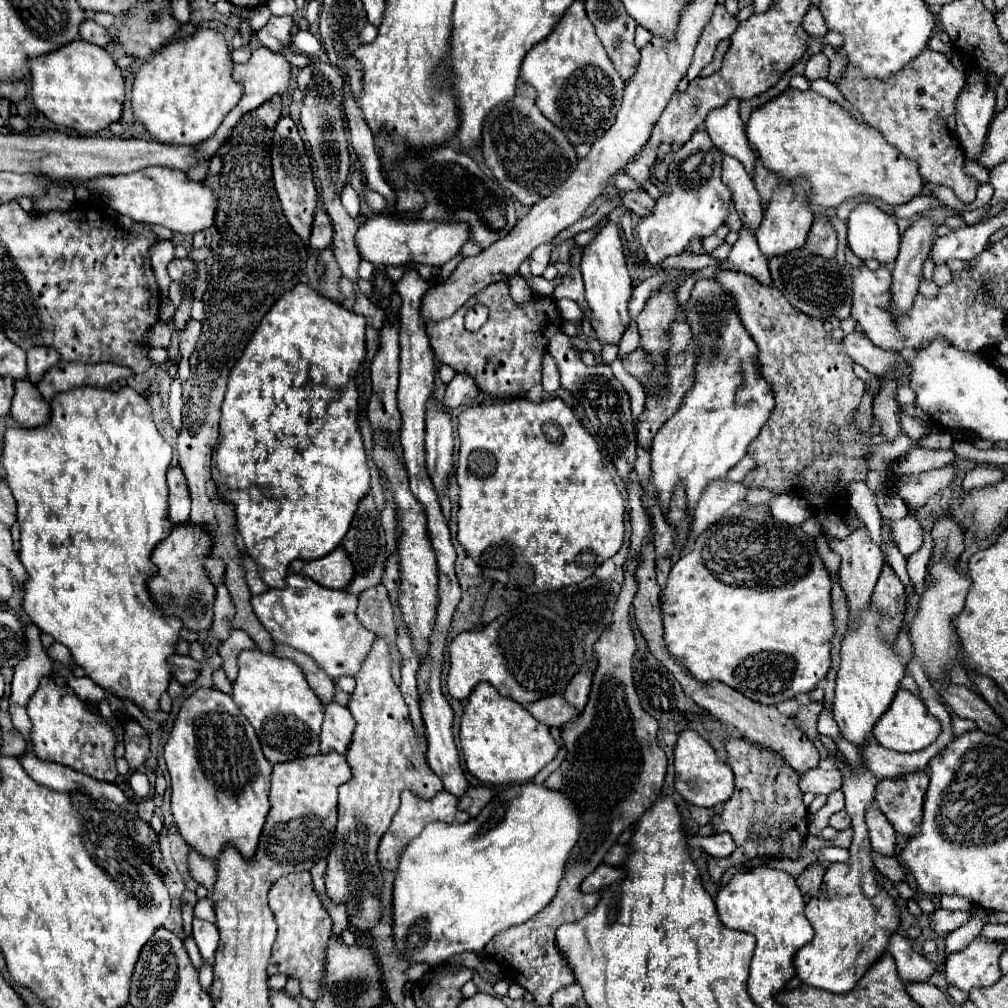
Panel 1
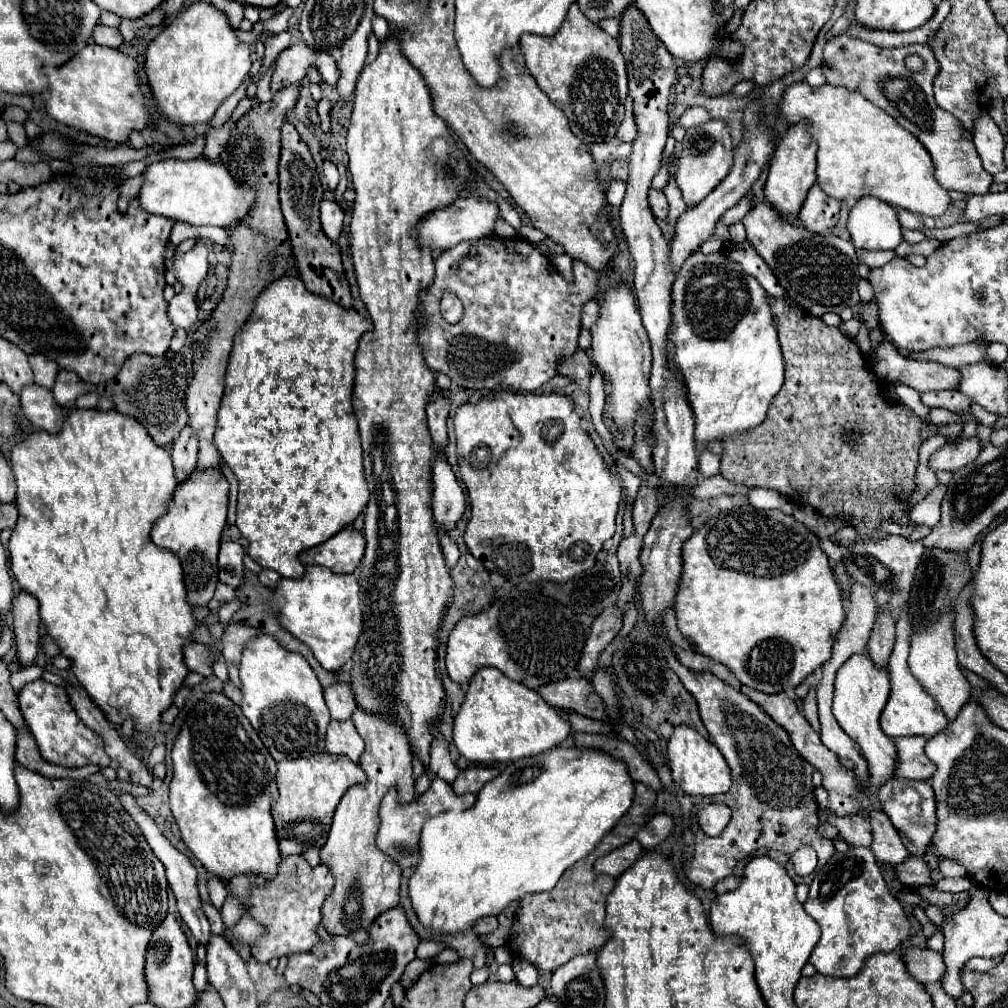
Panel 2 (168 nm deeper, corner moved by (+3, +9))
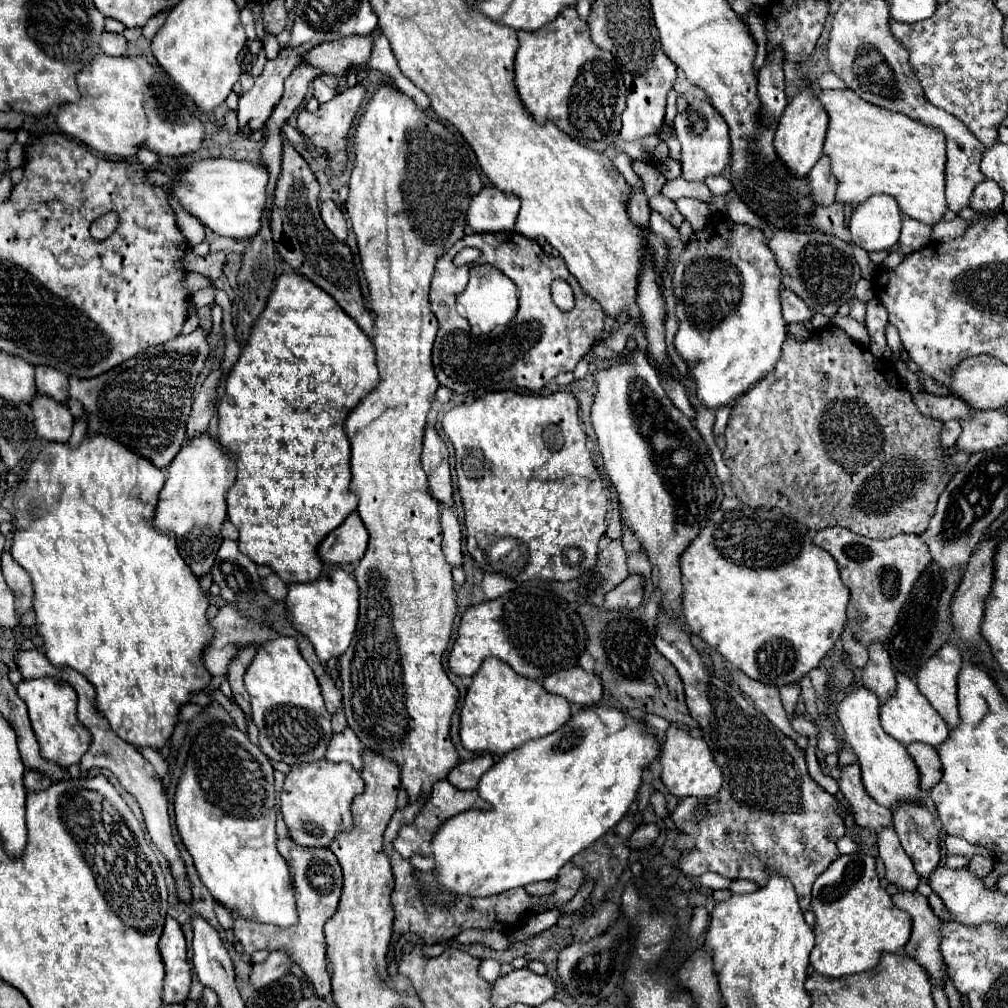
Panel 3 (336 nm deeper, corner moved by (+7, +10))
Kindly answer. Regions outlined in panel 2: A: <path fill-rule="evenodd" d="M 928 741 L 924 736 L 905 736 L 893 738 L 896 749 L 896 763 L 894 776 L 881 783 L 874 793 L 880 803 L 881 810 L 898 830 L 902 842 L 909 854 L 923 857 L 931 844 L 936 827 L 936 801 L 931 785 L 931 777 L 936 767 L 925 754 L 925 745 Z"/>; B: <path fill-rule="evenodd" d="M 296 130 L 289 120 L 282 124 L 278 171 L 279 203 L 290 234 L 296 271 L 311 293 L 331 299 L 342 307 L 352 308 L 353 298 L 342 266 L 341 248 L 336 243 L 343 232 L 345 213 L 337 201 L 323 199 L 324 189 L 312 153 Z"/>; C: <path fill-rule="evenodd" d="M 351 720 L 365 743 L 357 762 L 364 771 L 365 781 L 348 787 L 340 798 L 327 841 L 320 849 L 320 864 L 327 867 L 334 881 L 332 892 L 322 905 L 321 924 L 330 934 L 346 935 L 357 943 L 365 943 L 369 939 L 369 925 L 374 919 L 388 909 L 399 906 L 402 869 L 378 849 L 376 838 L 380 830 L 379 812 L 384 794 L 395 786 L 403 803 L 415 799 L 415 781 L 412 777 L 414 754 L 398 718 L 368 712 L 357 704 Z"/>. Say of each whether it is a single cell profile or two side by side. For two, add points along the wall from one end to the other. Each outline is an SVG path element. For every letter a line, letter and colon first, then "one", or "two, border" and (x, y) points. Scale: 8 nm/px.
A: two, border (894, 776), (905, 779), (927, 779), (929, 781)
B: two, border (323, 199), (318, 208), (321, 230), (335, 242)
C: one

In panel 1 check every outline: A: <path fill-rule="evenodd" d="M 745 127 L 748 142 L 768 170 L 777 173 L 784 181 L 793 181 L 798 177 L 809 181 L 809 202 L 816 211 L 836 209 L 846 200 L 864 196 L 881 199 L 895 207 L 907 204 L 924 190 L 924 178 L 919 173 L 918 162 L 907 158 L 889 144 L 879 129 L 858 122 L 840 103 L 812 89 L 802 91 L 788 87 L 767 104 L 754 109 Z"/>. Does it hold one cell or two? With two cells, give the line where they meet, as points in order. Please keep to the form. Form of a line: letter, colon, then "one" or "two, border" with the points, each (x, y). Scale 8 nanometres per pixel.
A: one

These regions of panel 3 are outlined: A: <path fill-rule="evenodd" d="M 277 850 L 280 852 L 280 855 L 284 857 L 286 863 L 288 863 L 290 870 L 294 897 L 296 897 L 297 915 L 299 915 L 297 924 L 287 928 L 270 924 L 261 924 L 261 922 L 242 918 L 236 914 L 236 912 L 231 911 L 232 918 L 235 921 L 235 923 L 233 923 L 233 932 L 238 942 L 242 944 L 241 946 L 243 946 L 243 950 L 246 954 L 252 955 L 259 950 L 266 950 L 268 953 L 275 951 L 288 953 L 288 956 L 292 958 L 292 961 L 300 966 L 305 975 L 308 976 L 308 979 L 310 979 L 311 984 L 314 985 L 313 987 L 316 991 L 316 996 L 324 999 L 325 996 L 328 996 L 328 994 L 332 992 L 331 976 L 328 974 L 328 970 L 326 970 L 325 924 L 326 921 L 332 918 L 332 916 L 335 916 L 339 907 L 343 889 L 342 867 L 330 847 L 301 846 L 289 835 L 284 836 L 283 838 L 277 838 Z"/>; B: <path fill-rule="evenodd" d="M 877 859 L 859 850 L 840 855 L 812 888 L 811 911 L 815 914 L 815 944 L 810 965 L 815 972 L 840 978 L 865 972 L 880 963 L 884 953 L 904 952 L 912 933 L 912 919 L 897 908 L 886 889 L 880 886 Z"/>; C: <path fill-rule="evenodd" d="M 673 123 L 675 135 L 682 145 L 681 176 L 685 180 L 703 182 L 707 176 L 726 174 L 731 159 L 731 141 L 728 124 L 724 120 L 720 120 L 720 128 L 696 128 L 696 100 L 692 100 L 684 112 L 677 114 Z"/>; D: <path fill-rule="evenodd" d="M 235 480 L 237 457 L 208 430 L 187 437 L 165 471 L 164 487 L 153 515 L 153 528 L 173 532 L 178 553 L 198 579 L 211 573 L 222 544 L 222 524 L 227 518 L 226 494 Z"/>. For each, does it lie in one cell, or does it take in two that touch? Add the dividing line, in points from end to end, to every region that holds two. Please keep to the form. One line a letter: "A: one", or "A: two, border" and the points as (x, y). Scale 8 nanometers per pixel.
A: one
B: one
C: one
D: one

